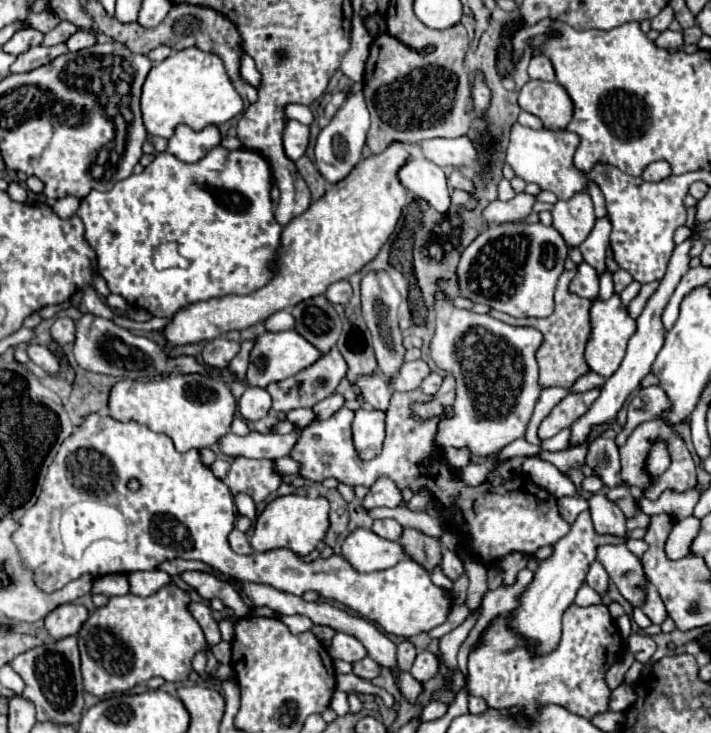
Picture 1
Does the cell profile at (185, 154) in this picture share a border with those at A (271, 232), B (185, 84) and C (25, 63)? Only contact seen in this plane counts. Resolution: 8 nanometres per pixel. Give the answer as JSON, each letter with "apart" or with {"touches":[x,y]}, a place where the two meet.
{"A":{"touches":[194,161]},"B":{"touches":[191,128]},"C":"apart"}

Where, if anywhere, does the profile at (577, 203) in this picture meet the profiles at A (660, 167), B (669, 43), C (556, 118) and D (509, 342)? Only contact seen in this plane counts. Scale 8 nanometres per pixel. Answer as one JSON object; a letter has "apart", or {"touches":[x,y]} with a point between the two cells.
{"A":"apart","B":"apart","C":"apart","D":"apart"}

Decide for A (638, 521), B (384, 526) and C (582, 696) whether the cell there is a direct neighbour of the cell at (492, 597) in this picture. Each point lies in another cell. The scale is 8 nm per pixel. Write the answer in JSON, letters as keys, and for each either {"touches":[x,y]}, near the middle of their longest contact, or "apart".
{"A":"apart","B":"apart","C":{"touches":[467,666]}}

